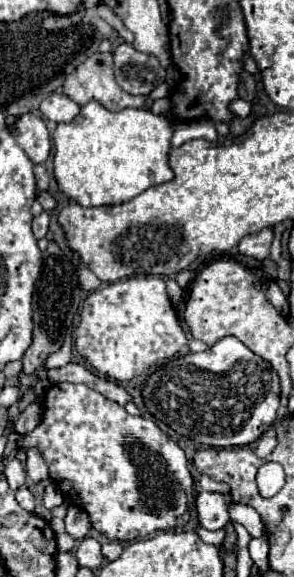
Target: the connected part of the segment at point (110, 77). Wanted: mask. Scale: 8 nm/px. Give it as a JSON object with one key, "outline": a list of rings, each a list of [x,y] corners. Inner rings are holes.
{"outline":[[[96,53],[94,57],[88,57],[70,77],[66,77],[64,93],[80,105],[98,101],[110,111],[144,107],[146,103],[144,95],[130,95],[116,83],[112,53]]]}

